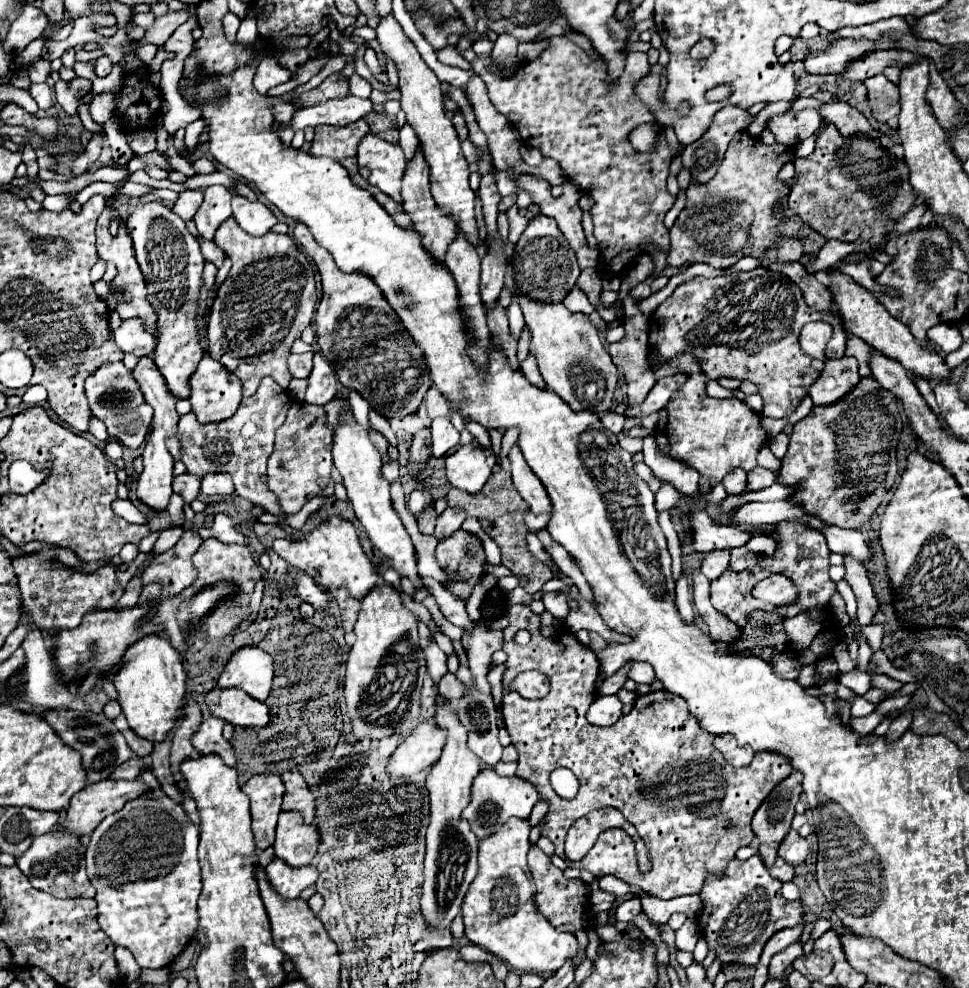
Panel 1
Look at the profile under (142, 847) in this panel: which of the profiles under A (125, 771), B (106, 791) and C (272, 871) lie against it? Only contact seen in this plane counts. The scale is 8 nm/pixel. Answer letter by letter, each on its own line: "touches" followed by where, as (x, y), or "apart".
A: touches (141, 769)
B: touches (124, 804)
C: apart

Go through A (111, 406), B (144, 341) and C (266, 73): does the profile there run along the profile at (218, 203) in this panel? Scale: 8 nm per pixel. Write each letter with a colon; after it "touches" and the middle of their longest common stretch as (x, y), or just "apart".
A: apart
B: apart
C: apart

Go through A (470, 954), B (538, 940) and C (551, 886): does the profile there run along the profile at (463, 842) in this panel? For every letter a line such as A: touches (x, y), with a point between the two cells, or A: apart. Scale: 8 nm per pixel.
A: apart
B: touches (474, 878)
C: apart

